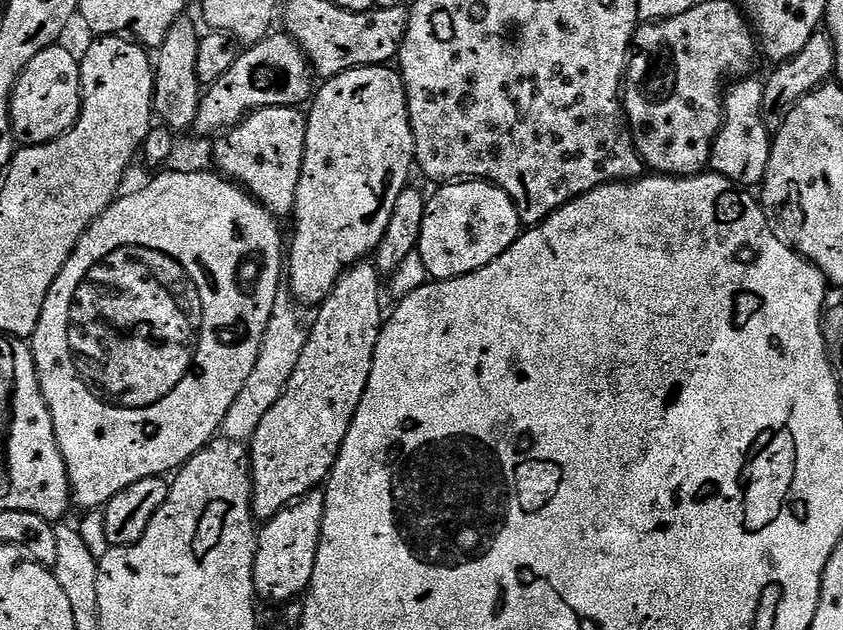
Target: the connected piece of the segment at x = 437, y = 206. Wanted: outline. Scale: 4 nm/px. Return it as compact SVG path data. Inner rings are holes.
M468 178L463 182L448 182L437 188L440 189L433 196L427 197L428 205L422 218L422 234L418 249L432 280L453 280L474 270L482 270L482 266L494 262L494 258L501 256L520 236L522 225L514 202L510 202L503 190L488 181Z

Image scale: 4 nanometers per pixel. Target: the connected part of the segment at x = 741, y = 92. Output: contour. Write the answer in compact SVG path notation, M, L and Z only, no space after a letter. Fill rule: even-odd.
M737 79L727 89L724 98L724 124L716 136L716 141L712 143L710 161L711 171L745 190L755 189L755 184L756 187L763 185L774 139L764 121L764 80L756 79Z

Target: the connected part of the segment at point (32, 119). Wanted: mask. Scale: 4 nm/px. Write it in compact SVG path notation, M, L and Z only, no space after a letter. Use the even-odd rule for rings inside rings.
M60 47L35 56L12 91L12 135L21 145L49 144L66 135L80 119L80 61L77 53Z

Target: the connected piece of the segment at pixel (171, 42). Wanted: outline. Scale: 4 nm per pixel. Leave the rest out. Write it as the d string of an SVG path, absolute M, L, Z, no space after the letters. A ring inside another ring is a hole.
M181 18L166 30L166 38L154 60L156 85L152 106L159 123L177 134L195 129L202 85L198 78L198 50L201 36L190 18ZM160 56L160 57L159 57Z

